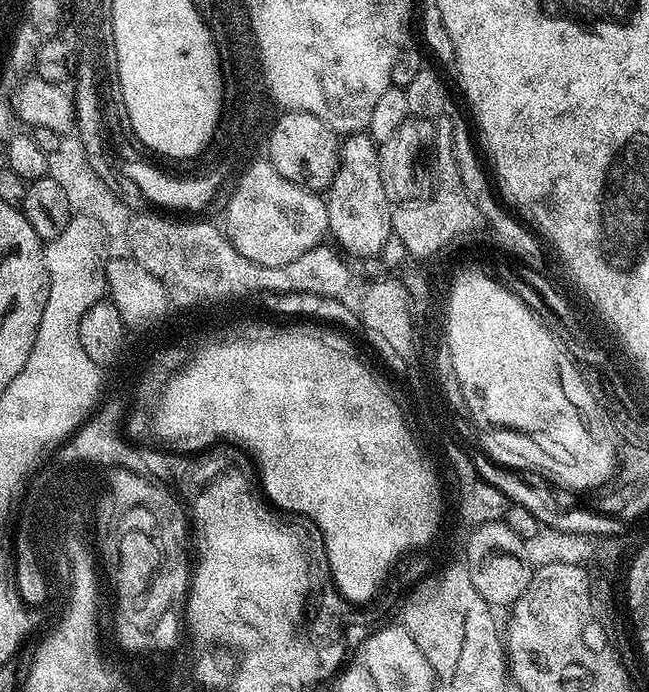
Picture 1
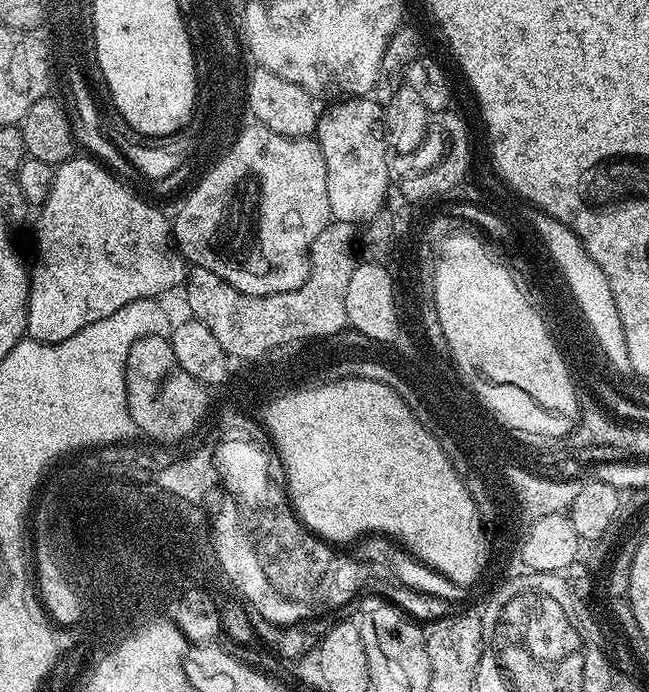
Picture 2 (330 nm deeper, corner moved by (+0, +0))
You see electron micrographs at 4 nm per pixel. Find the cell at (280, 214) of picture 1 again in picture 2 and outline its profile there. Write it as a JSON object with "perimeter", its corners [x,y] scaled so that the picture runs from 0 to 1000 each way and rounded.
{"perimeter":[[[394,185],[393,189],[378,191],[374,201],[364,208],[364,214],[357,215],[356,225],[351,225],[351,230],[345,231],[344,237],[339,237],[333,247],[320,254],[305,275],[296,272],[290,280],[284,296],[271,306],[271,318],[268,312],[263,325],[268,351],[277,360],[277,368],[291,383],[324,390],[324,396],[336,396],[336,402],[342,402],[354,413],[361,413],[361,419],[387,428],[458,422],[475,406],[481,351],[490,344],[490,338],[496,338],[496,332],[502,332],[502,327],[512,318],[508,280],[502,280],[502,228],[493,215],[492,201],[482,199],[476,207],[465,208],[462,201],[453,205],[435,202],[418,191],[399,185]]]}

